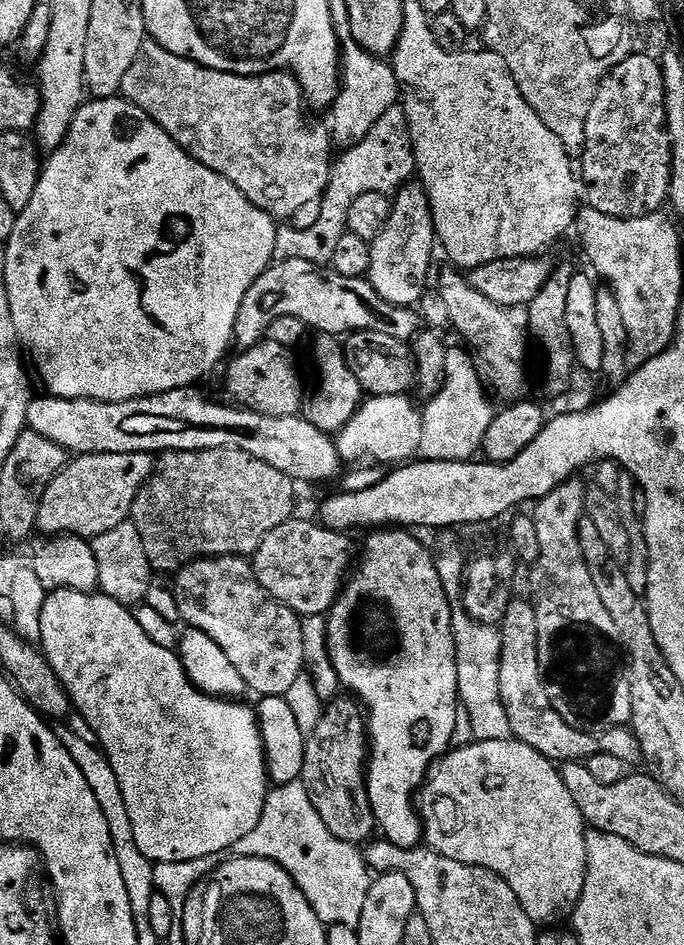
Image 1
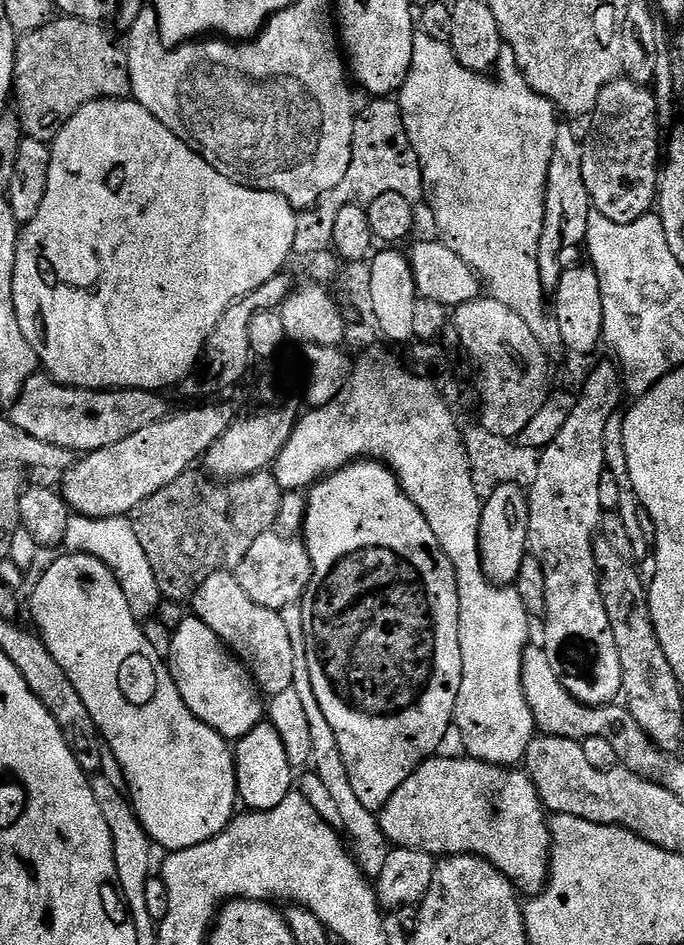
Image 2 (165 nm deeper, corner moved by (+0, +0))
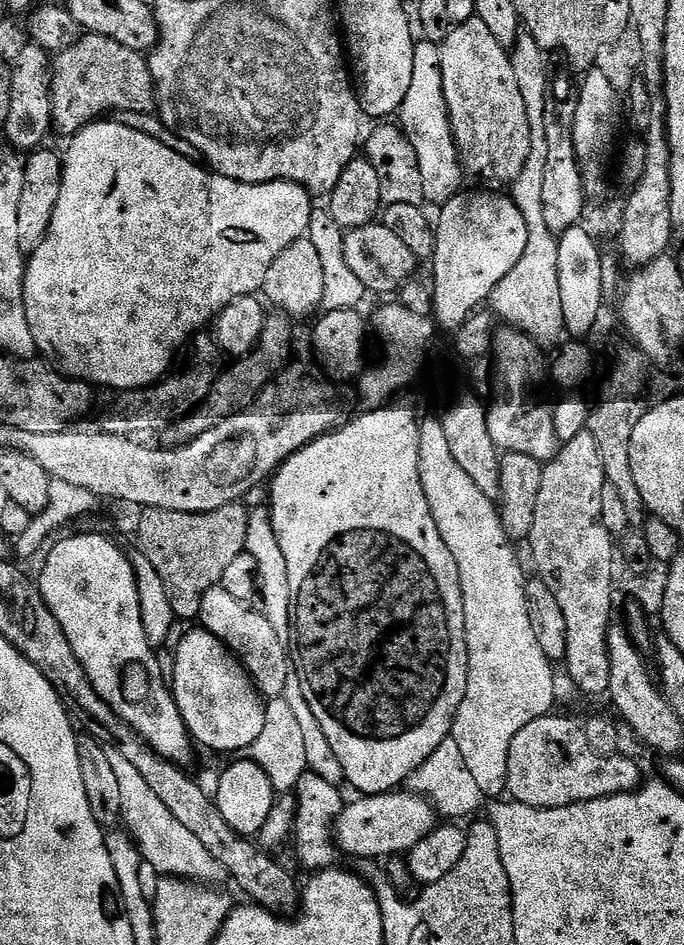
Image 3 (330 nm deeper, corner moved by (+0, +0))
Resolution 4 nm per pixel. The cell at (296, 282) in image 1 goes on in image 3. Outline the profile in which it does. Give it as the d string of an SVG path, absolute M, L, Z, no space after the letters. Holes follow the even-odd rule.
M200 334L195 337L196 349L192 352L192 368L196 372L176 372L164 377L153 384L151 388L135 388L129 392L119 393L115 398L116 405L112 413L105 418L102 424L103 431L115 436L139 437L139 432L163 433L170 424L195 412L207 401L212 384L217 378L216 356L218 349L208 334Z

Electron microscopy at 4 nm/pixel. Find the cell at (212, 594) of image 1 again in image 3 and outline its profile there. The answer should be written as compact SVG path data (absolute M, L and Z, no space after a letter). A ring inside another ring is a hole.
M219 586L206 590L198 617L199 623L210 634L214 634L244 665L256 689L265 698L283 697L286 690L287 670L290 667L290 652L285 641L278 638L274 626L270 626L263 611L251 604L238 602ZM256 611L256 612L255 612Z

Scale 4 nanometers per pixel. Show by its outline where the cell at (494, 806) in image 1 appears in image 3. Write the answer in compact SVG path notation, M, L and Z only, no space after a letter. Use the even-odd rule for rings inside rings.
M407 790L381 792L379 796L361 795L360 800L345 803L344 811L337 818L334 840L352 858L396 856L407 854L422 838L437 827L438 813L422 796ZM344 847L344 848L343 848Z

